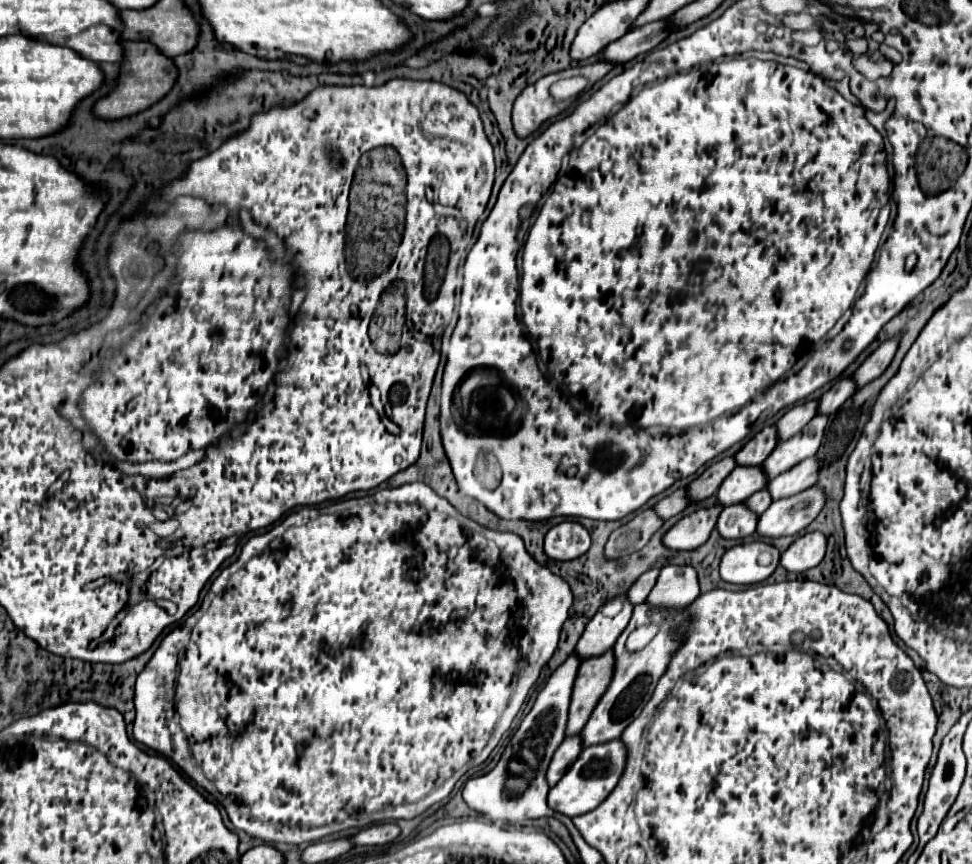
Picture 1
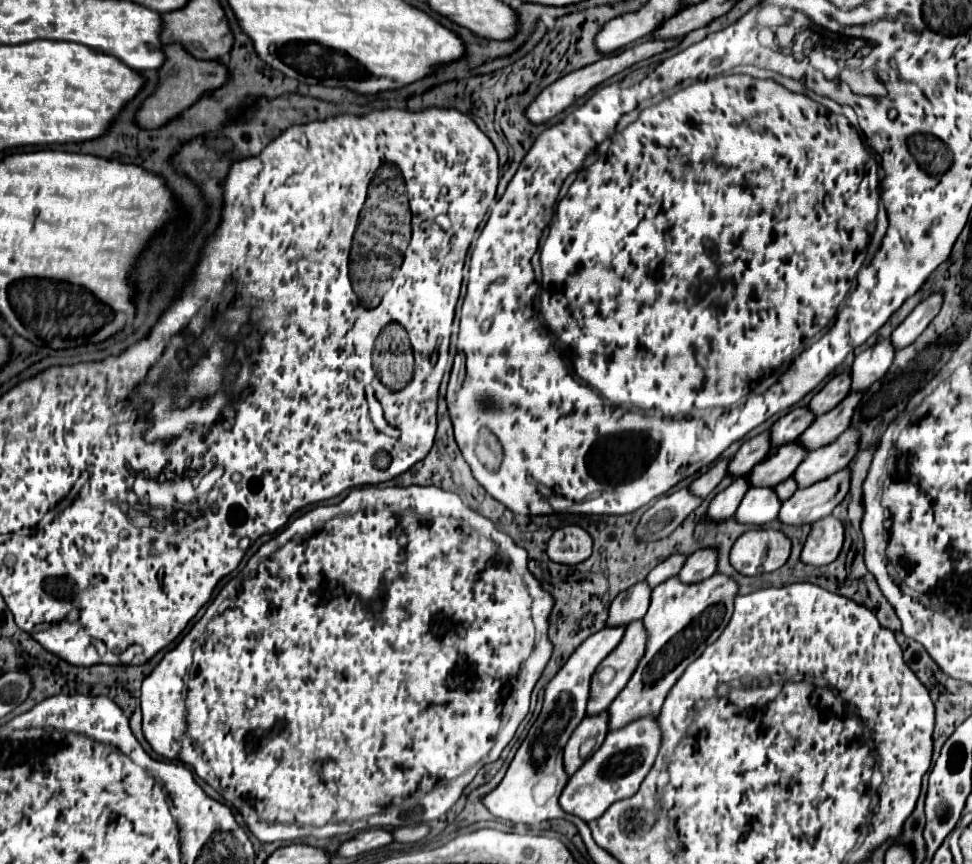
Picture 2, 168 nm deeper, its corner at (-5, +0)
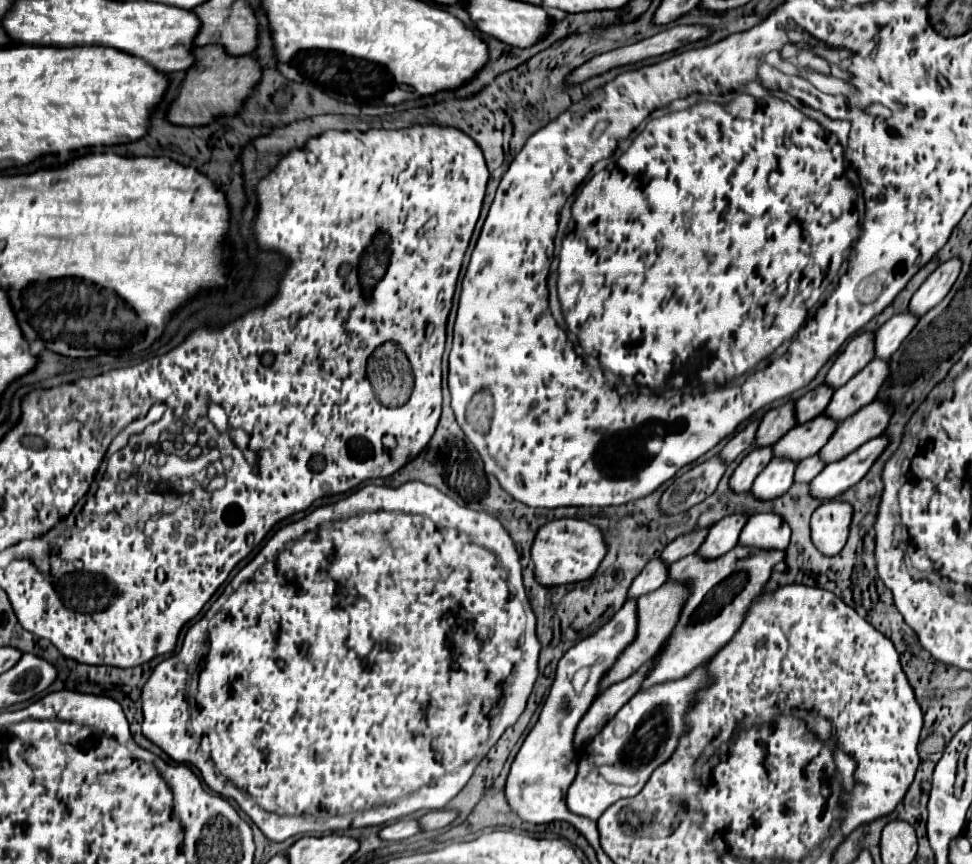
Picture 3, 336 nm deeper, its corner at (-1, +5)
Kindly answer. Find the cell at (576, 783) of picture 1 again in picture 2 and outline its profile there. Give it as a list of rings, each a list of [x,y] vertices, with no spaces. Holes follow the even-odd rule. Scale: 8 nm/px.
[[[648,715],[648,719],[634,719],[634,723],[628,723],[622,727],[622,731],[610,731],[602,747],[570,777],[560,795],[562,809],[588,823],[602,817],[614,801],[632,797],[652,769],[660,751],[660,743],[662,731],[658,727],[658,715]]]

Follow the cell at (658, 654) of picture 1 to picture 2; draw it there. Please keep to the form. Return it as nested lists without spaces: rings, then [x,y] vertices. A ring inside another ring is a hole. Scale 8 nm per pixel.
[[[714,573],[702,583],[682,583],[678,575],[666,579],[652,591],[650,609],[644,617],[644,625],[648,629],[648,647],[646,653],[622,689],[622,693],[610,705],[610,729],[620,729],[634,719],[646,717],[662,709],[670,687],[682,677],[682,671],[702,655],[702,651],[718,639],[724,631],[730,615],[734,611],[734,599],[738,595],[738,583],[730,579],[730,575]]]

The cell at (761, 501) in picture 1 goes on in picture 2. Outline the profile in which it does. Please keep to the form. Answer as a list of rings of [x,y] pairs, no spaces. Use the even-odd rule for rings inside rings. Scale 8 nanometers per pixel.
[[[788,477],[788,479],[784,479],[782,483],[778,483],[774,489],[776,489],[778,497],[780,497],[782,501],[786,501],[786,499],[790,499],[790,495],[794,495],[794,491],[798,489],[798,483],[796,483],[794,477]]]

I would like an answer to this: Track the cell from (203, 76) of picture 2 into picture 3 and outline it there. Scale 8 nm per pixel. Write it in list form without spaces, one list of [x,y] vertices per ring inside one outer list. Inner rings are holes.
[[[218,44],[212,46],[196,46],[192,50],[194,64],[186,70],[186,78],[180,84],[180,92],[176,100],[170,104],[166,112],[166,120],[178,126],[202,126],[218,114],[234,114],[246,94],[254,88],[254,82],[260,78],[260,66],[252,54],[248,56],[230,56]]]

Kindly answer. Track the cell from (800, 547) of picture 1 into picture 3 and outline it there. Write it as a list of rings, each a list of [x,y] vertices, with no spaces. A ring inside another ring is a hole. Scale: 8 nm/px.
[[[830,500],[818,506],[812,514],[810,530],[816,550],[824,556],[836,556],[848,538],[850,504]]]

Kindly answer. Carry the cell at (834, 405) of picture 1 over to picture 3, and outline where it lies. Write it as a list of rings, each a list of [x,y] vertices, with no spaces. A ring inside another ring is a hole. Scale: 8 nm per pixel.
[[[902,312],[892,316],[884,326],[880,326],[874,334],[874,358],[890,360],[890,356],[900,348],[902,340],[914,328],[914,322],[918,322],[916,316],[912,316],[910,312]]]

